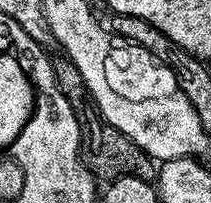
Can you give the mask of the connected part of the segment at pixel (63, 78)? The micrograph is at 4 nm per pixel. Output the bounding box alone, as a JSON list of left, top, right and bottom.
[53,58,158,182]

